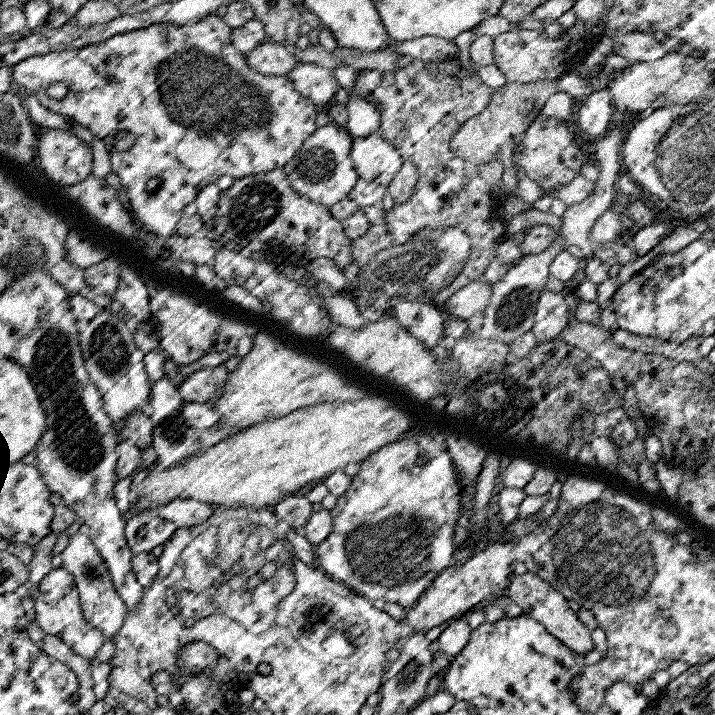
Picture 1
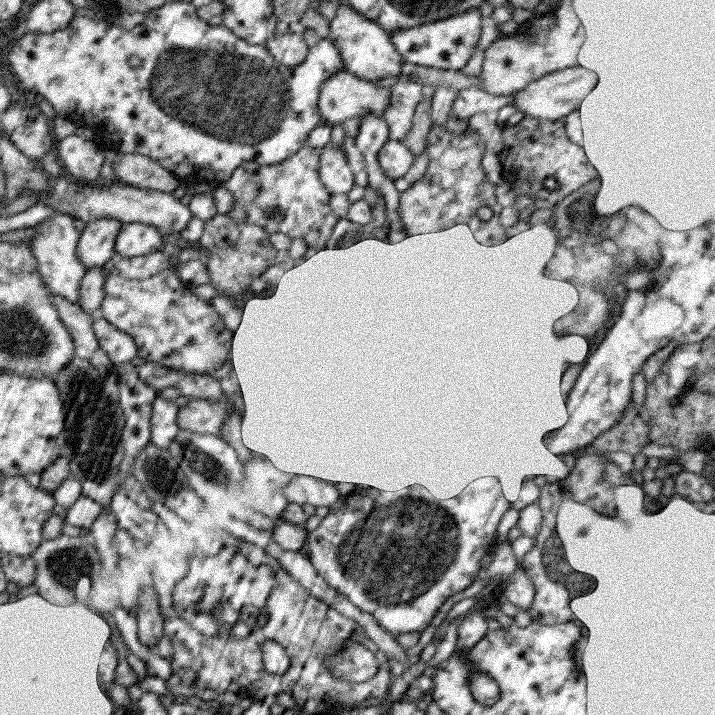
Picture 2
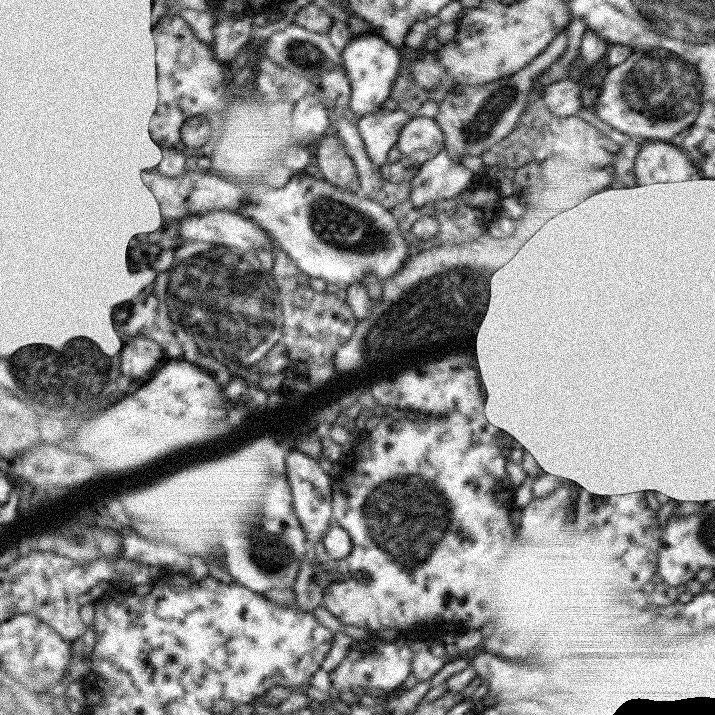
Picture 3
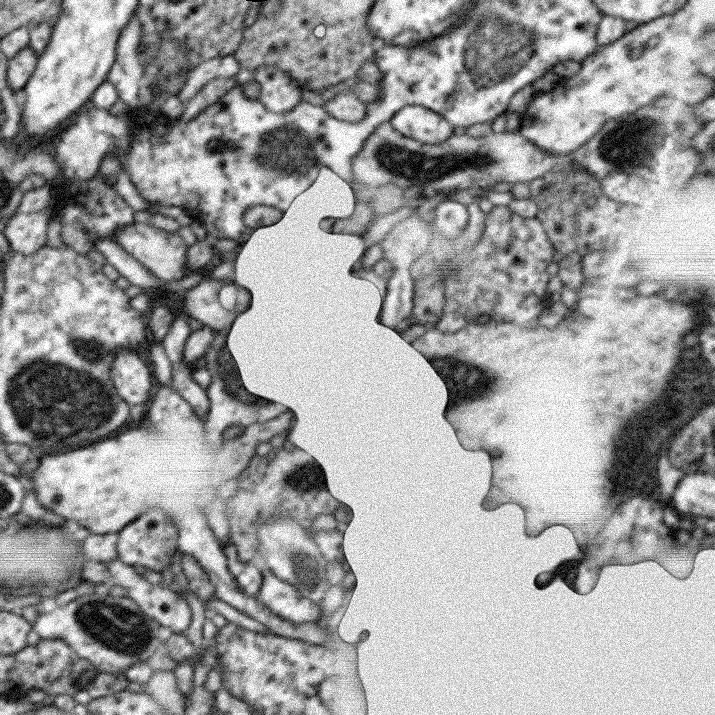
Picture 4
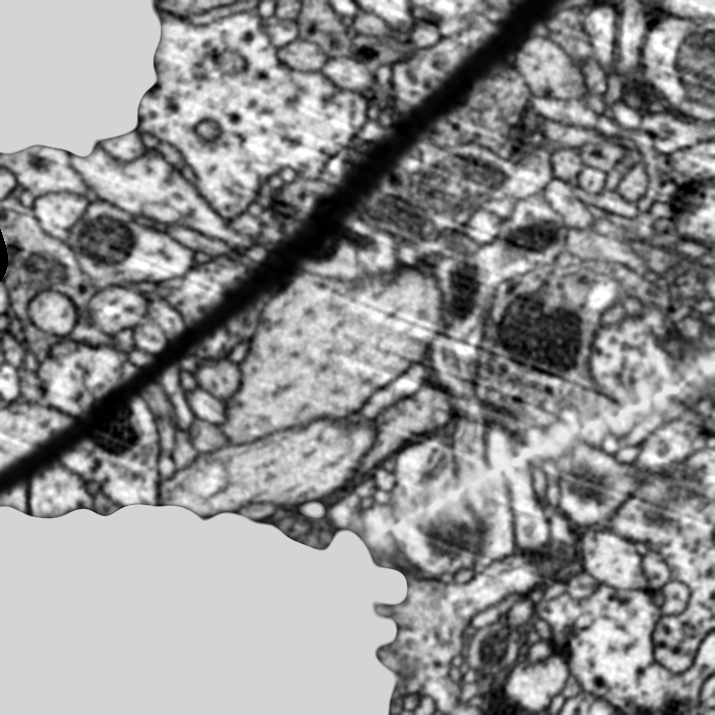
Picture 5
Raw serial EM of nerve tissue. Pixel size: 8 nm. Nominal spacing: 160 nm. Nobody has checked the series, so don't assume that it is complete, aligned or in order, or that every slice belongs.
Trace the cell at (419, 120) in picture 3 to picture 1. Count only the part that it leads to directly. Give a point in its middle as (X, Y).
(376, 160)

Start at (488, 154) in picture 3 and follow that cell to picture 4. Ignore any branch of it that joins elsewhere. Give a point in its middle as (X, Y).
(578, 217)

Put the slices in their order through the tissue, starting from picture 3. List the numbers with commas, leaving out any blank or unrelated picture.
3, 4, 2, 1, 5

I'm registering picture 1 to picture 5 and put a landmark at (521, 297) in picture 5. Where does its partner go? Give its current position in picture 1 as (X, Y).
(475, 376)

